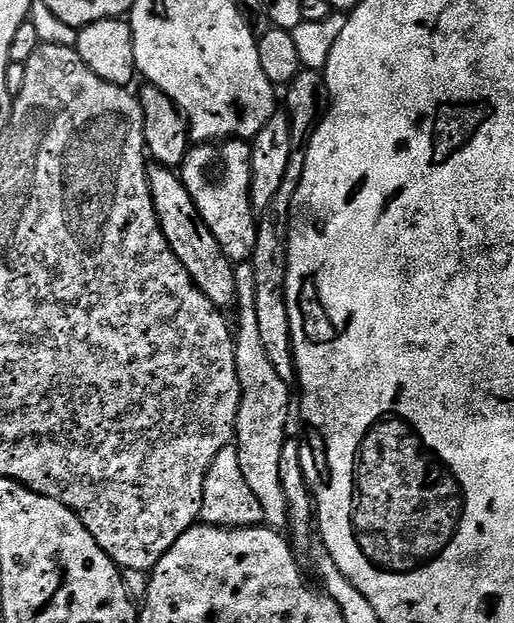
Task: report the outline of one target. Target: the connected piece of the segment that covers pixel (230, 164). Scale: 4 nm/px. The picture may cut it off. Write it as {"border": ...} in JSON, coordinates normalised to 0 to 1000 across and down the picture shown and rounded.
{"border":[[[475,225],[385,228],[362,246],[350,271],[354,295],[374,311],[389,350],[451,421],[484,419],[498,395],[502,353],[486,323],[488,242],[488,233]]]}

